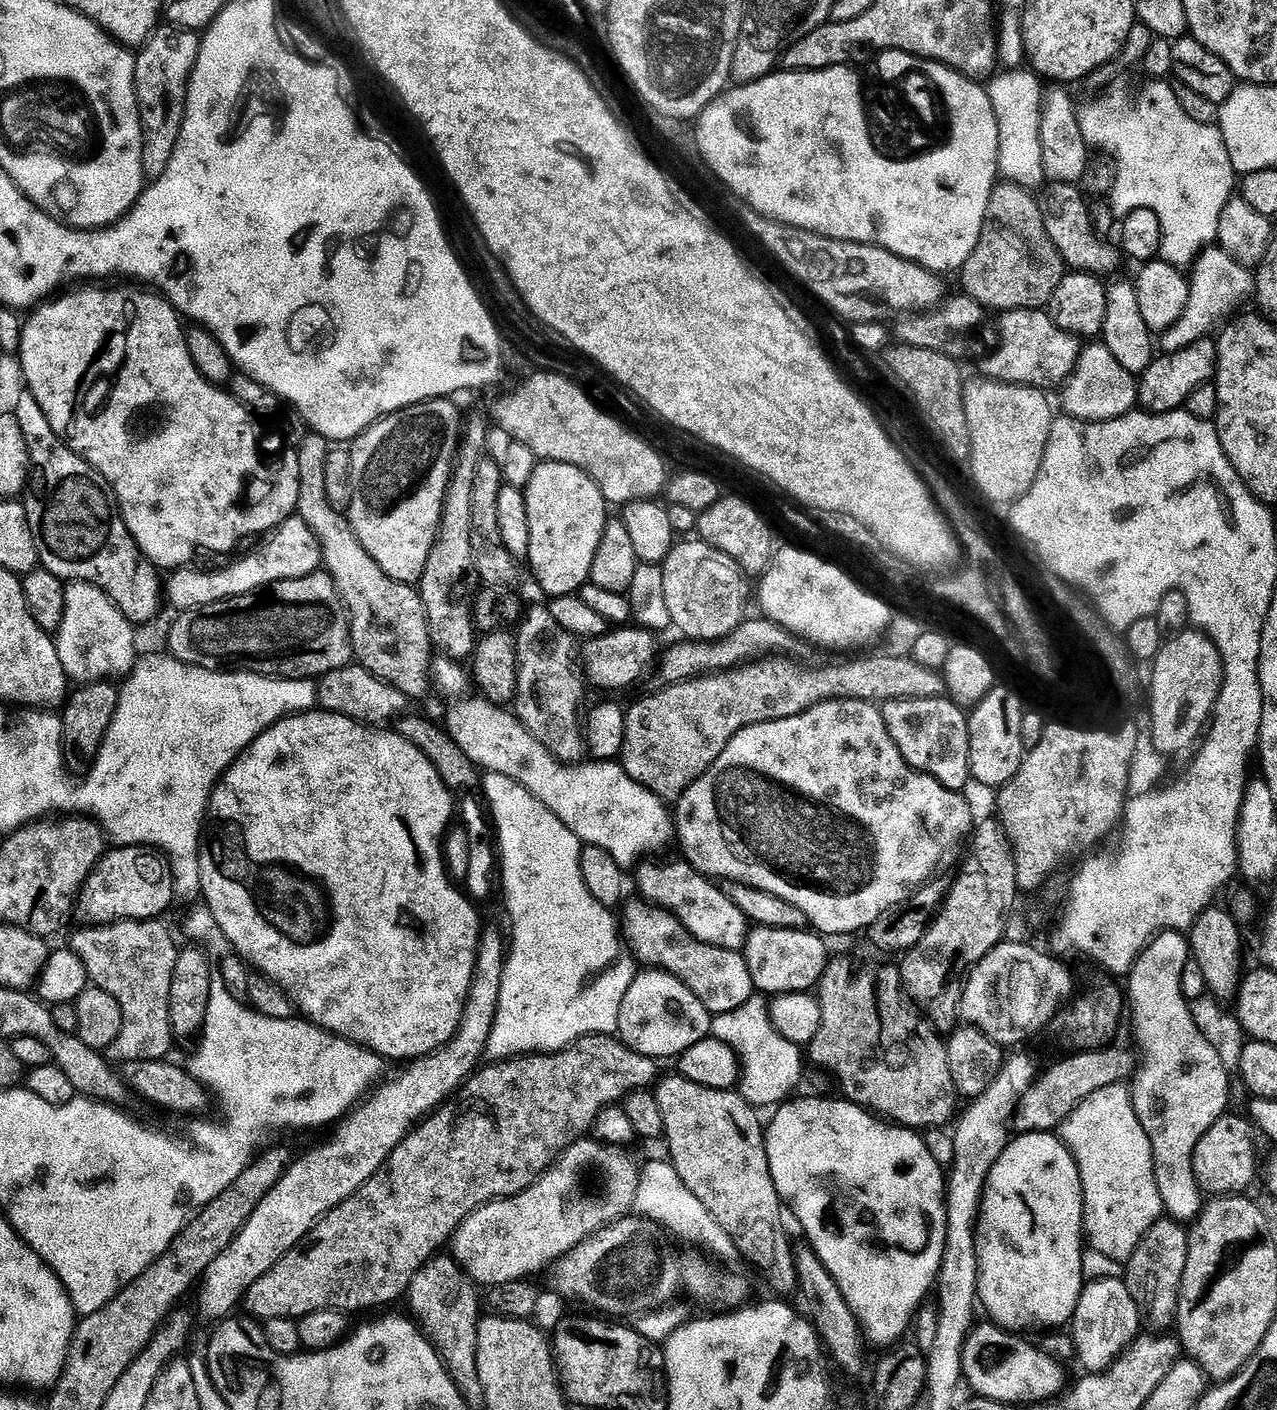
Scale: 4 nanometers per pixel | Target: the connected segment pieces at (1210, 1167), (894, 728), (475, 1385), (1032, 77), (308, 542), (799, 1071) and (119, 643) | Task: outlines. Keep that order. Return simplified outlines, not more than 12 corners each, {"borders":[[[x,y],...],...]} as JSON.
{"borders":[[[1220,1116],[1192,1145],[1194,1178],[1212,1196],[1258,1180],[1257,1137]],[[889,700],[890,738],[911,768],[963,793],[972,780],[965,709]],[[437,1254],[406,1293],[465,1393],[480,1387],[477,1281]],[[1035,71],[987,81],[998,118],[999,175],[1025,190],[1046,180]],[[289,516],[261,548],[218,569],[173,571],[181,613],[321,571],[320,543]],[[753,994],[713,1015],[711,1035],[740,1059],[752,1107],[785,1103],[800,1084],[801,1045],[771,1024]],[[95,584],[65,587],[69,681],[127,677],[137,629]]]}

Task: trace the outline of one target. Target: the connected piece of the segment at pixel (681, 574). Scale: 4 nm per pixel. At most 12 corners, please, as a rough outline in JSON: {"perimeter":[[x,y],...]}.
{"perimeter":[[701,540],[662,563],[672,625],[721,640],[747,617],[749,577]]}

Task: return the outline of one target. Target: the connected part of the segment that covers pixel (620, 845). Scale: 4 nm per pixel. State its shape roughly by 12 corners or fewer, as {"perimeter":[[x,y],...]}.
{"perimeter":[[485,698],[449,710],[477,768],[506,774],[628,870],[673,837],[623,763],[561,764]]}

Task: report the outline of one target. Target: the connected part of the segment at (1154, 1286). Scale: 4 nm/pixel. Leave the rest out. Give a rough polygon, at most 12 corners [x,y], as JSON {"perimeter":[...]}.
{"perimeter":[[1161,1218],[1126,1261],[1141,1313],[1171,1325],[1189,1229]]}

